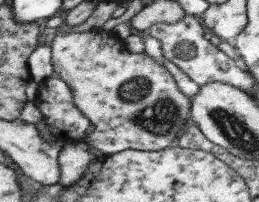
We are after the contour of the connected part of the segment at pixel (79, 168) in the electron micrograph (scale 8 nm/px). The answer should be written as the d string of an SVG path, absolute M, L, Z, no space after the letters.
M85 142L68 143L62 148L59 155L60 169L62 170L59 183L64 186L76 183L85 172L87 165L100 157L92 156Z

